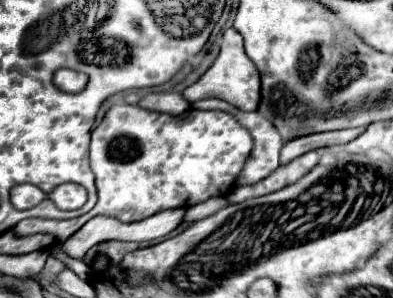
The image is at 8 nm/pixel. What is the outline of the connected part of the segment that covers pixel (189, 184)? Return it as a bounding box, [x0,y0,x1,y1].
[24,103,254,237]

